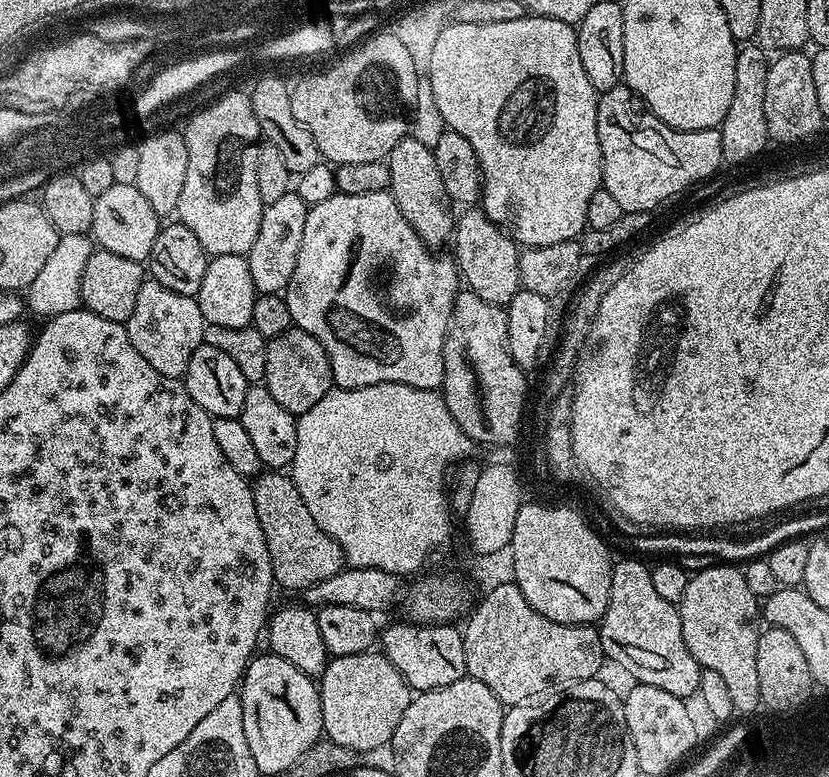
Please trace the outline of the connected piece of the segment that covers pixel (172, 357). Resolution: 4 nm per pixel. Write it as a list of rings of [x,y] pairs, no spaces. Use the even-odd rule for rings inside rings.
[[[148,278],[142,290],[138,290],[138,302],[134,302],[134,314],[130,314],[126,327],[134,350],[138,350],[158,374],[180,378],[190,366],[194,350],[204,343],[205,323],[195,296],[174,294],[174,290],[166,290],[166,286]]]

